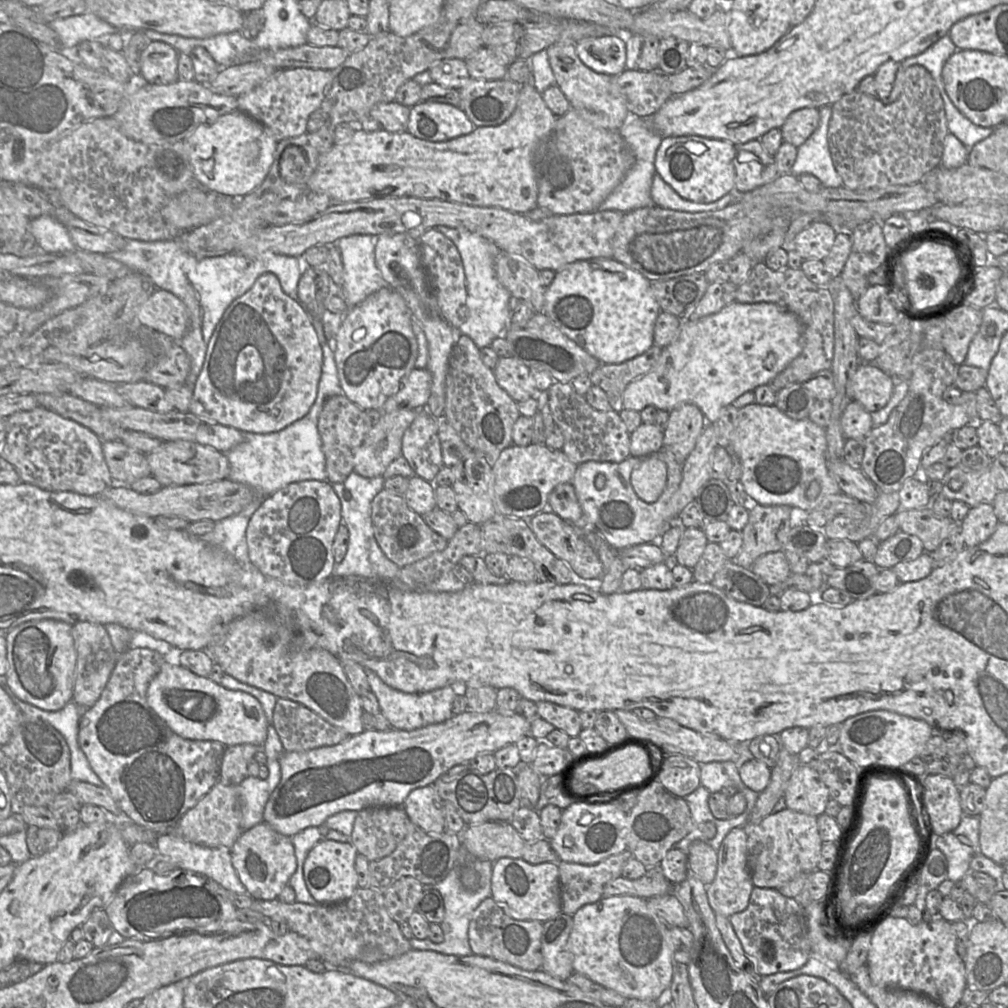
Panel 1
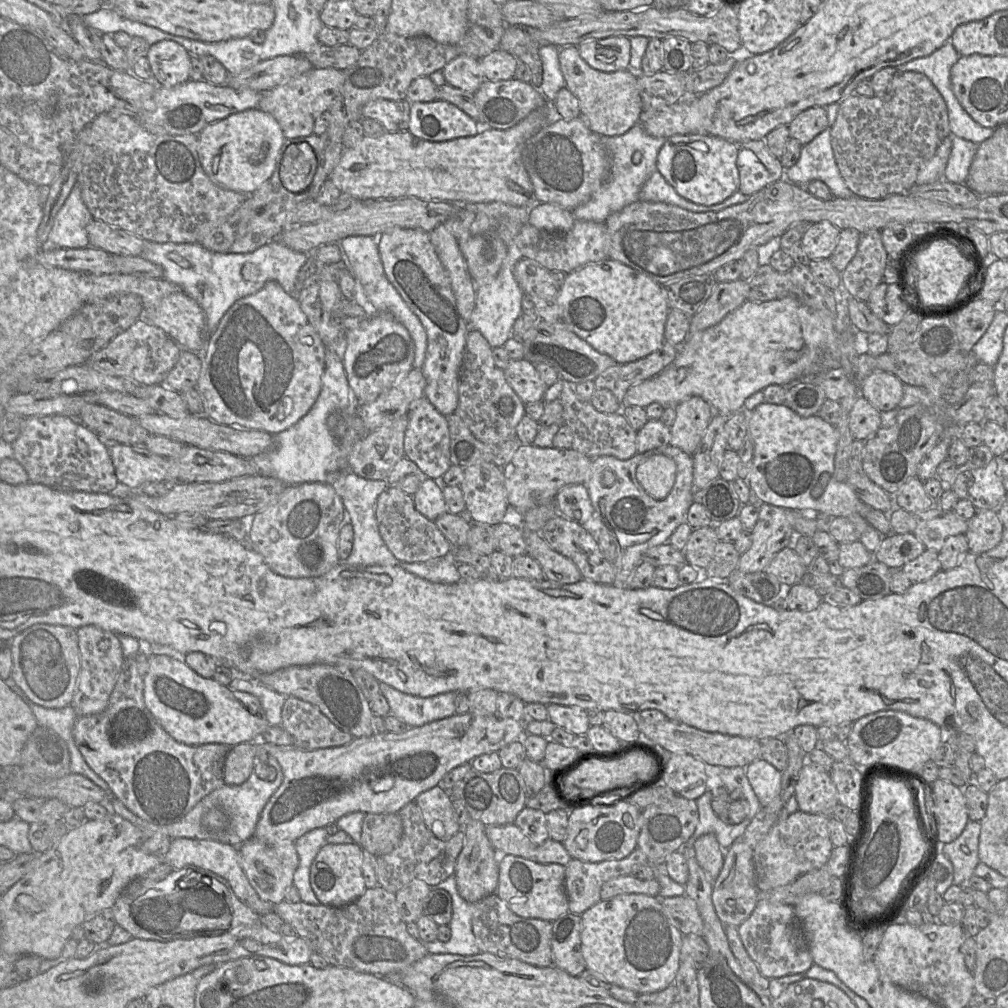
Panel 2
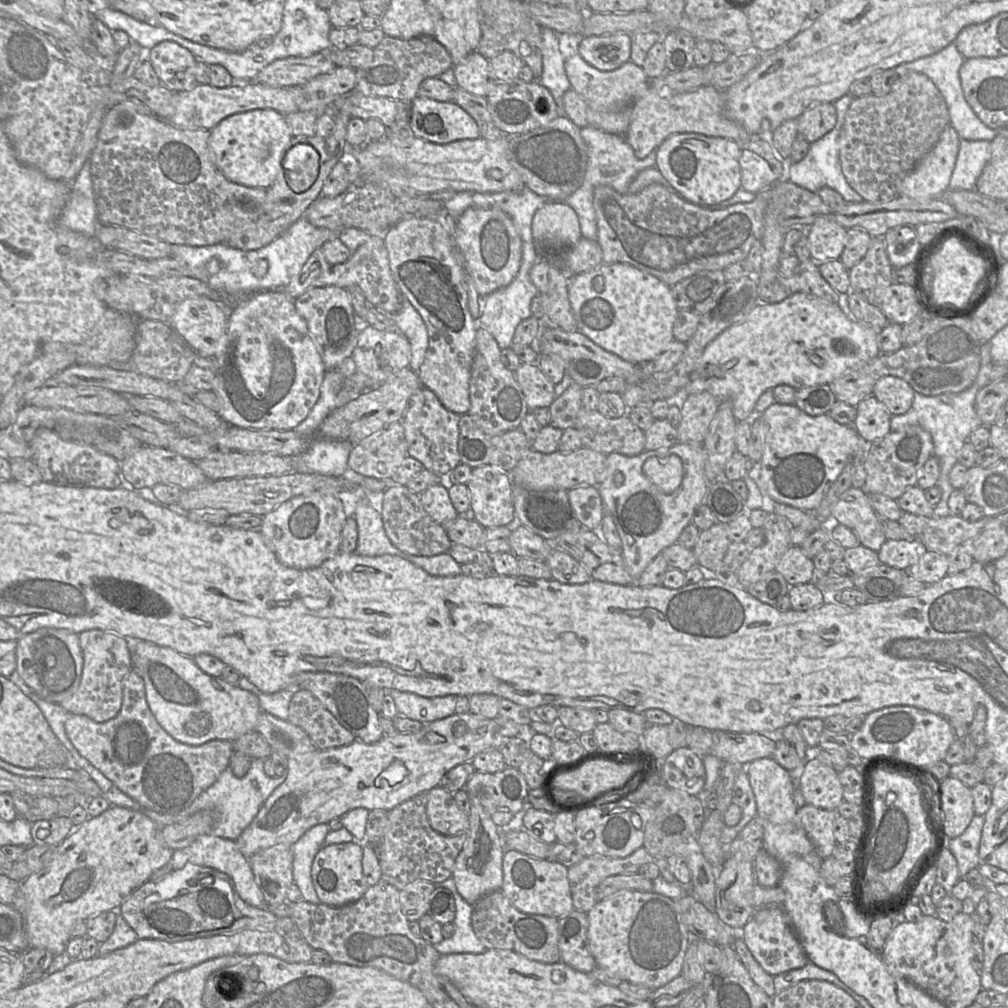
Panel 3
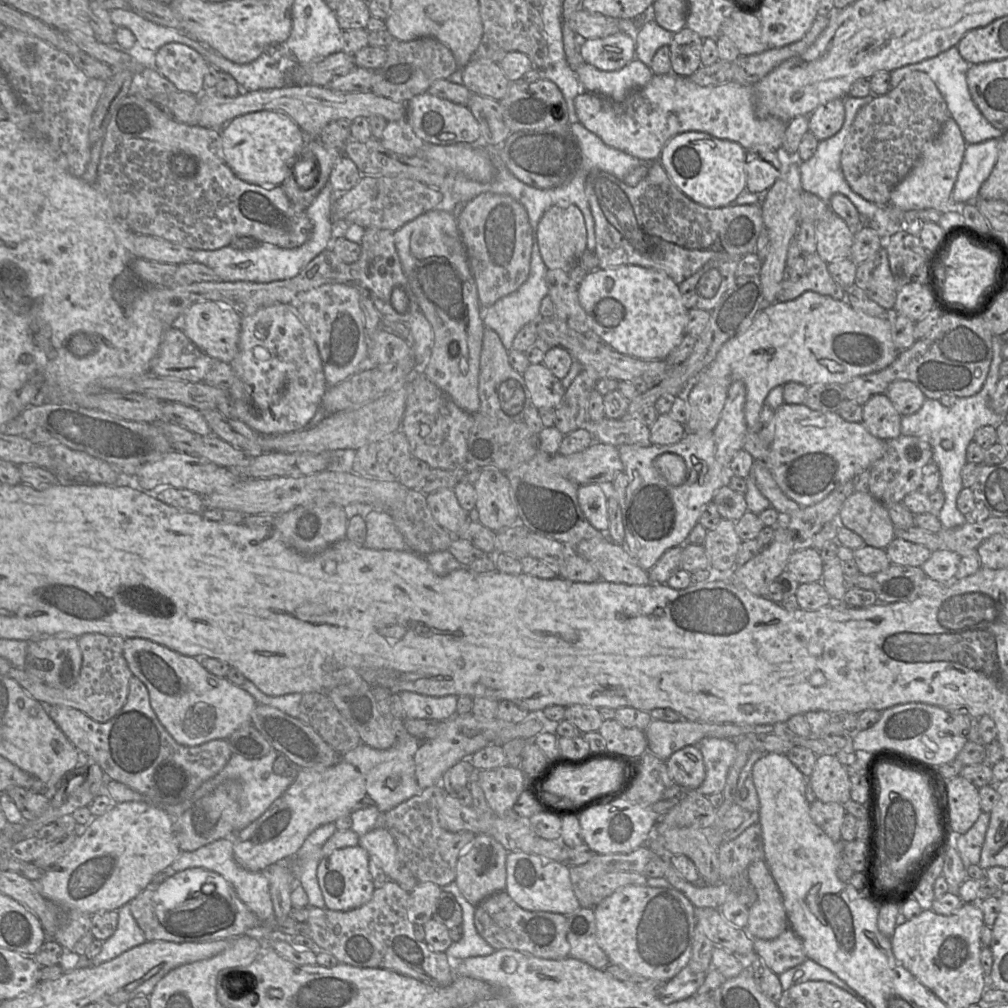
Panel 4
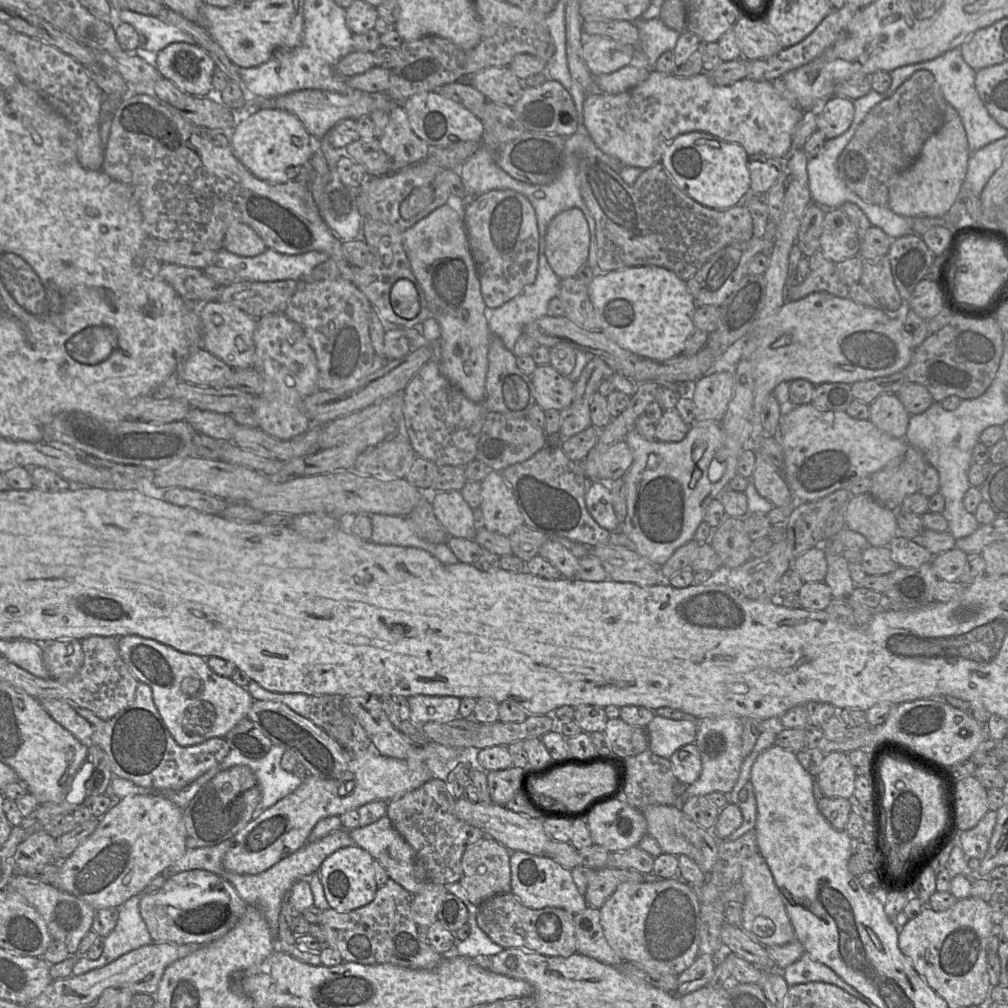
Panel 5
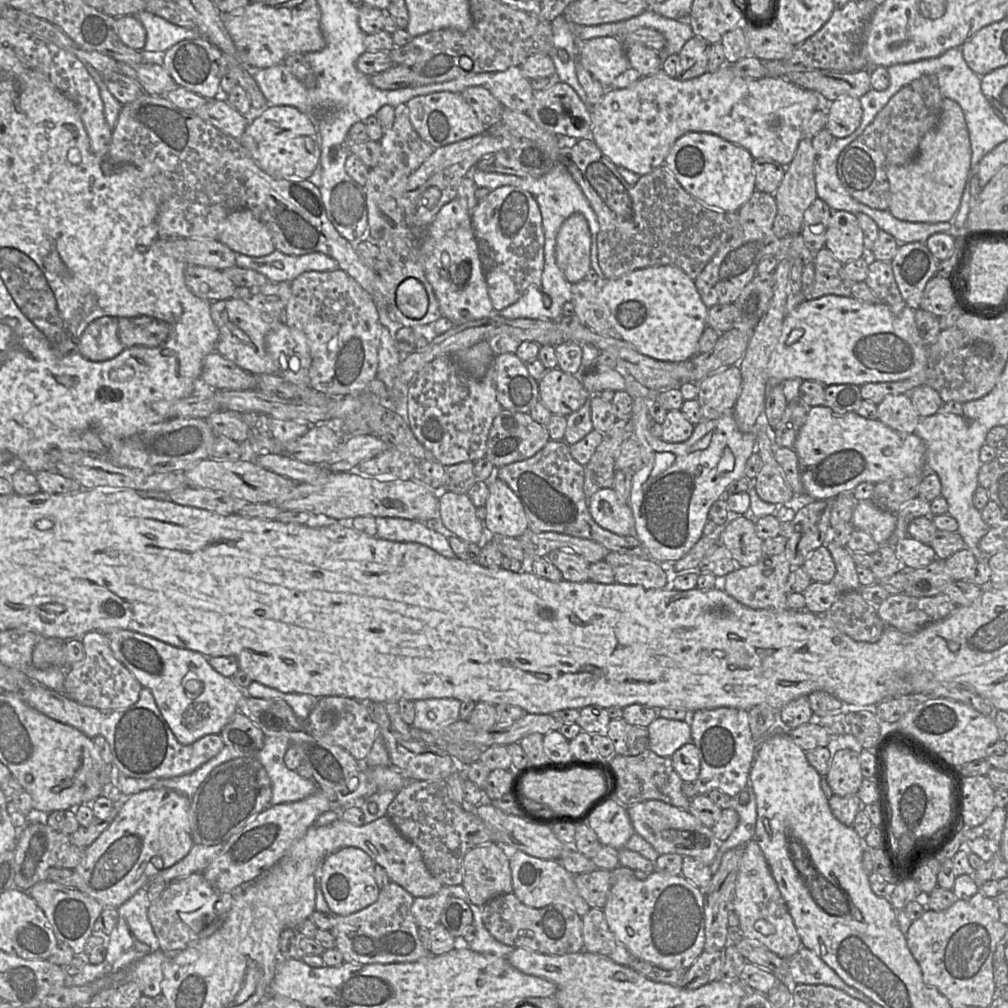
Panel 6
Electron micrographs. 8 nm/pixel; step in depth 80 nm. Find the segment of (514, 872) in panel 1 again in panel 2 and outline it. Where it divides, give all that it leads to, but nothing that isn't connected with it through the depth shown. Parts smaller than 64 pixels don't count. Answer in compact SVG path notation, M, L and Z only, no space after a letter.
M498 853L498 868L496 894L518 916L553 922L569 912L564 865L539 863L534 859Z

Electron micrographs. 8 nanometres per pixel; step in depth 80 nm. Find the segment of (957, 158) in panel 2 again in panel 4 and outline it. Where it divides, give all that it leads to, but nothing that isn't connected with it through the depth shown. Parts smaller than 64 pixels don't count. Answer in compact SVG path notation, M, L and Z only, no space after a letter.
M989 139L976 144L966 143L951 200L968 203L979 198L979 190L997 162L998 143L999 139Z

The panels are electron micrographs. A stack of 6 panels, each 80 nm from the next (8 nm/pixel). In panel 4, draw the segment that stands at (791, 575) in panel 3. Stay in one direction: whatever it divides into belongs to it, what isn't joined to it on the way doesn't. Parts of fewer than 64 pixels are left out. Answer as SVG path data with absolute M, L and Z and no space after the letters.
M812 547L793 551L787 564L787 570L800 584L820 582L823 569L820 553Z

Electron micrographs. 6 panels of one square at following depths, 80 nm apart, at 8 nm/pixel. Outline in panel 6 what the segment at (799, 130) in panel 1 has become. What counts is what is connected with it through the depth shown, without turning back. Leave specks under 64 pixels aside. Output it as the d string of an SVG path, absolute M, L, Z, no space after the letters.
M843 95L829 102L826 129L835 138L851 135L861 123L863 109L859 98Z

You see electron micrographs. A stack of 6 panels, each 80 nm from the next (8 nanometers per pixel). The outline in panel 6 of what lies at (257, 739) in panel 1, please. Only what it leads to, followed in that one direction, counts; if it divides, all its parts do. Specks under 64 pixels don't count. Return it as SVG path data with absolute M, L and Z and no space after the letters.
M112 630L107 636L114 657L133 674L142 687L152 692L162 716L181 744L191 744L208 734L220 734L231 717L239 711L246 696L245 690L239 688L230 677L217 672L203 654L130 630Z

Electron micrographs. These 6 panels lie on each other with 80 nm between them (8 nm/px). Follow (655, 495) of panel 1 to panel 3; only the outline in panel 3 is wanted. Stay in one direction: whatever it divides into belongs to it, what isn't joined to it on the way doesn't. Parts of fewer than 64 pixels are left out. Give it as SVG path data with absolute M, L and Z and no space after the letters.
M677 455L654 456L644 462L642 472L659 490L671 494L682 483L684 466Z

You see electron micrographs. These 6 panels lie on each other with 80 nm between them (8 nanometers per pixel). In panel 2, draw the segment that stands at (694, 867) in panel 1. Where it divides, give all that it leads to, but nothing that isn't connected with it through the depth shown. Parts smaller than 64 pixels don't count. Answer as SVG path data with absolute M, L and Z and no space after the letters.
M707 833L696 839L693 849L698 864L714 883L724 863L724 848L719 845L715 834Z

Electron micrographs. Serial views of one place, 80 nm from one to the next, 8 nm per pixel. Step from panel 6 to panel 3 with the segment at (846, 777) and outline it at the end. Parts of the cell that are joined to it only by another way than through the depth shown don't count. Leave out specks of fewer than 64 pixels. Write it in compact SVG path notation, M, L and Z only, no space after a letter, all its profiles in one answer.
M818 758L806 760L798 774L798 787L806 801L826 810L836 810L843 800L839 772L824 765Z

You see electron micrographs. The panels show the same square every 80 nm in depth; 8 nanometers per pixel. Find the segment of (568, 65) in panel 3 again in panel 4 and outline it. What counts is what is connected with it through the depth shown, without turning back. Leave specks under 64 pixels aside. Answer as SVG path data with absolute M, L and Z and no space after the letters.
M633 59L620 70L602 71L582 62L575 74L582 86L582 91L594 93L622 101L632 91L642 88L653 77L651 68L638 59Z

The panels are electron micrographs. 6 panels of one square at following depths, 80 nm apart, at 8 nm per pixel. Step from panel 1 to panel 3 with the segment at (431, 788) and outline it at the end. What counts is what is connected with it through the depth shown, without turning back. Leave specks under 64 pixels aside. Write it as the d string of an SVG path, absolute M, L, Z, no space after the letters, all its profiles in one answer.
M440 786L427 793L426 814L430 826L445 836L467 833L470 826L468 814L458 807L453 793Z

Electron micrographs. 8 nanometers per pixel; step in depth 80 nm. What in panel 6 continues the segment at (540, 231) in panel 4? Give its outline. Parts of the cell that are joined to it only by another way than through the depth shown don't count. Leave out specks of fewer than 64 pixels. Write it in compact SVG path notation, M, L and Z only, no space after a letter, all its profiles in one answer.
M574 213L562 224L556 238L556 263L570 283L583 280L591 269L591 233L586 218Z

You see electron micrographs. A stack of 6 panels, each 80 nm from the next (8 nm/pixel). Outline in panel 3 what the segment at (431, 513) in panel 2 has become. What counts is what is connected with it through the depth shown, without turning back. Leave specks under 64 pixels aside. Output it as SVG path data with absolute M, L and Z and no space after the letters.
M441 483L418 494L425 511L440 525L459 516L450 500L448 488L448 484Z

